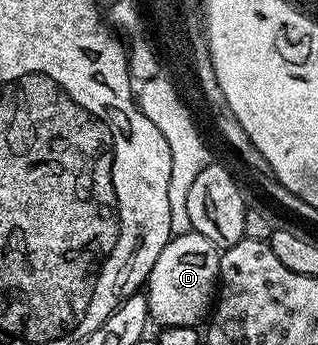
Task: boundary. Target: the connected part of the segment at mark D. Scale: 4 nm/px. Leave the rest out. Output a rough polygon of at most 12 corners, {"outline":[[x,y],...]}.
{"outline":[[175,235],[144,285],[151,321],[193,328],[219,287],[220,249]]}

